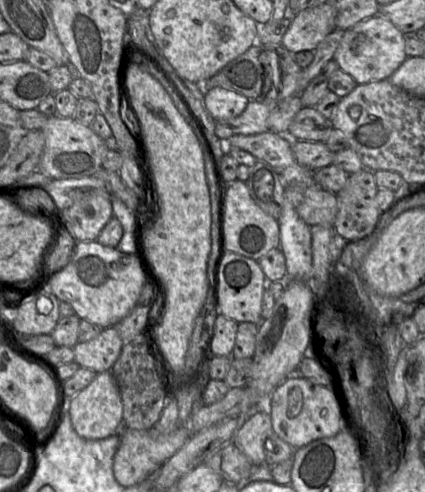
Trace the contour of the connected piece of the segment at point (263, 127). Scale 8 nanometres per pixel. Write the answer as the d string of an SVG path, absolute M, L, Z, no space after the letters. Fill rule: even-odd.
M250 101L245 110L229 120L218 120L215 133L223 142L234 135L255 135L269 131L268 117L272 104L263 101Z

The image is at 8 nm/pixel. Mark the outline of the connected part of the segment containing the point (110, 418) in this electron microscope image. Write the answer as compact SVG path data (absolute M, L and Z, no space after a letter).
M111 371L97 373L95 379L69 400L71 424L76 433L88 440L99 440L118 433L123 424L120 390Z

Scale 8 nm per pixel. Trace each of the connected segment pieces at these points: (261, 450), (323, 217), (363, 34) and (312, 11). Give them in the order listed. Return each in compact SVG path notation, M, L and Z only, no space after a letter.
M255 410L239 426L232 442L254 467L258 467L265 463L265 441L272 434L270 414L264 410Z
M286 187L285 198L291 201L300 218L308 226L334 225L337 215L334 193L321 187Z
M379 14L346 30L334 54L339 68L359 85L389 79L406 58L405 35L391 21Z
M328 2L291 15L282 46L290 53L313 51L335 28L337 11Z

